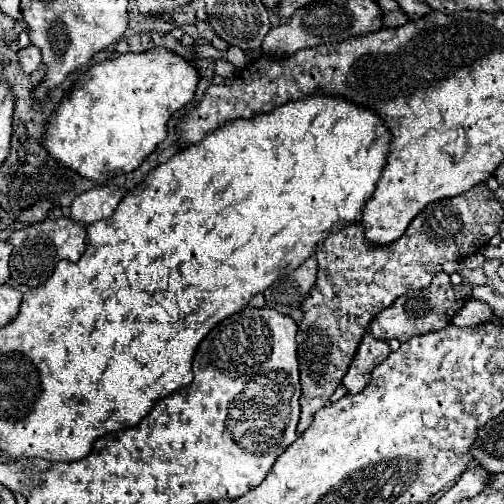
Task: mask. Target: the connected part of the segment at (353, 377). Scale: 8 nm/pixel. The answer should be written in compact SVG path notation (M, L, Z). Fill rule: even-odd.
M365 332L355 352L355 358L343 378L343 386L347 388L347 394L361 392L371 380L371 370L379 366L389 356L389 352L391 350L385 340L375 340L373 336L369 336L369 332Z

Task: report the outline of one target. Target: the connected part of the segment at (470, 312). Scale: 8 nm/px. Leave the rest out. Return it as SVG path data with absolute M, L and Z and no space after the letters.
M469 300L451 320L453 326L477 326L479 322L489 322L493 318L491 308L485 302Z

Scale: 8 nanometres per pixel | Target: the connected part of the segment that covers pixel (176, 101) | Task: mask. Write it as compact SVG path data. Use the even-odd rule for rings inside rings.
M163 46L95 64L57 106L43 146L57 162L95 182L119 172L133 172L165 140L171 116L193 100L199 80L193 62Z

